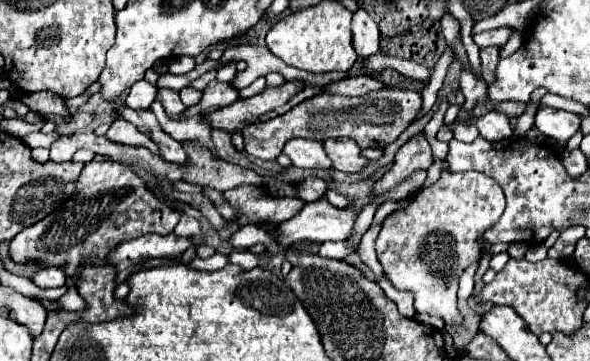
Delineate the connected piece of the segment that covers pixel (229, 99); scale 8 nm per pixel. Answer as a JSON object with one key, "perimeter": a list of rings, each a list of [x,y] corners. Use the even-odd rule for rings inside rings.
{"perimeter":[[[212,80],[206,90],[204,90],[204,98],[200,104],[188,108],[188,116],[194,116],[194,114],[200,114],[204,108],[210,108],[210,106],[230,106],[238,100],[238,92],[236,88],[232,88],[228,82],[218,82],[218,80]]]}

